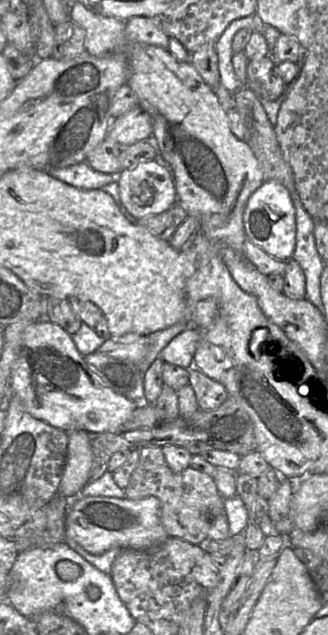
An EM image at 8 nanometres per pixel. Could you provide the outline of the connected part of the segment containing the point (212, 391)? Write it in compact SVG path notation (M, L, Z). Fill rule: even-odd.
M194 367L189 368L189 383L195 392L201 410L215 410L229 397L223 384Z

